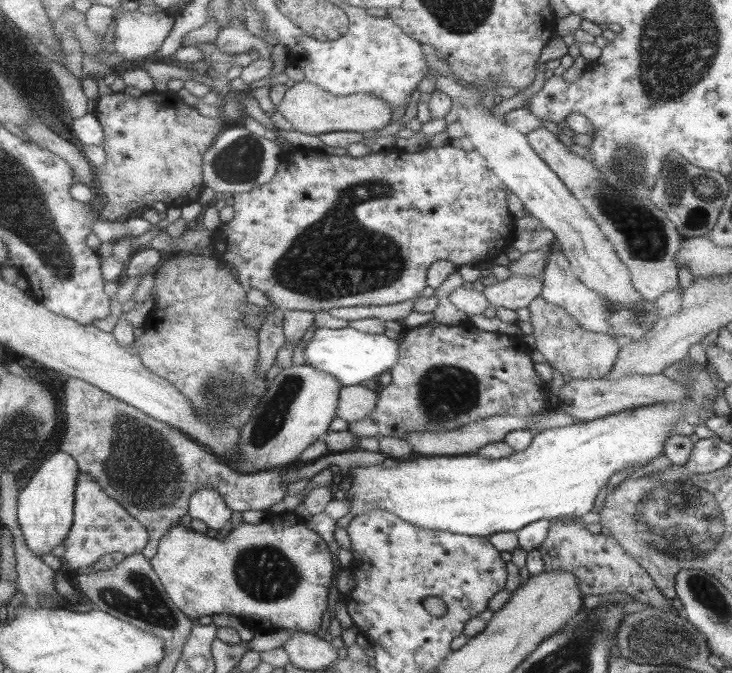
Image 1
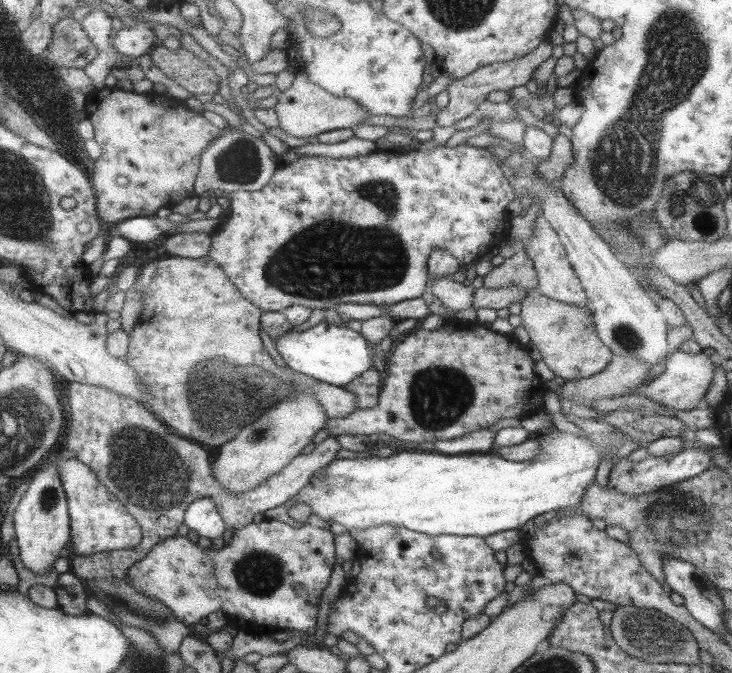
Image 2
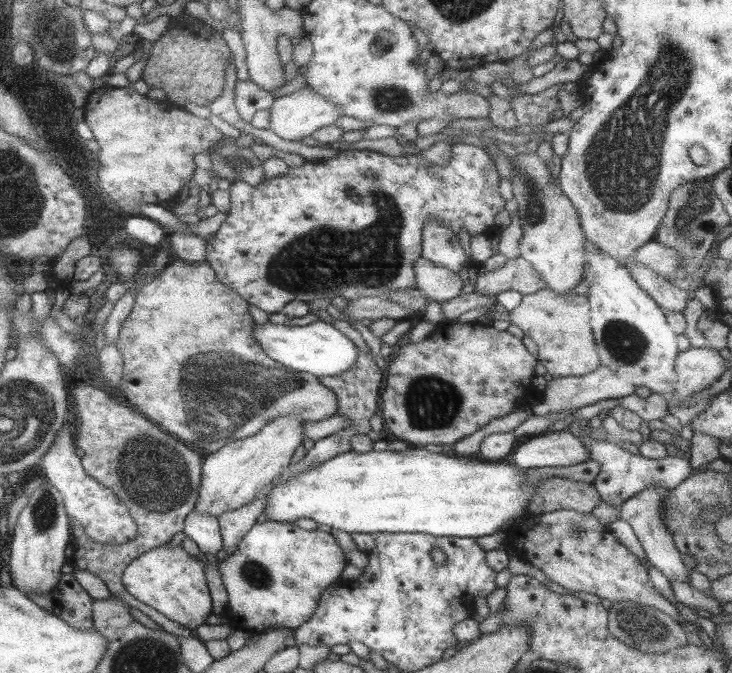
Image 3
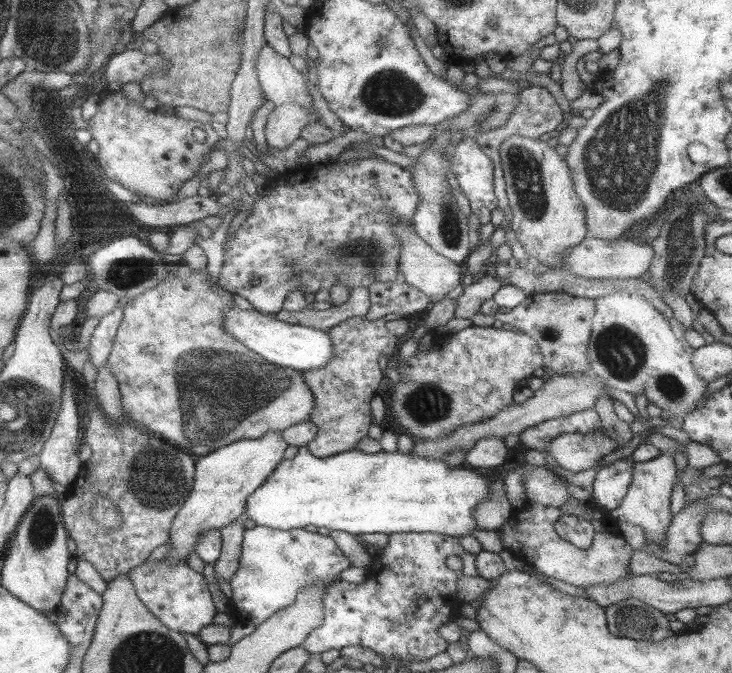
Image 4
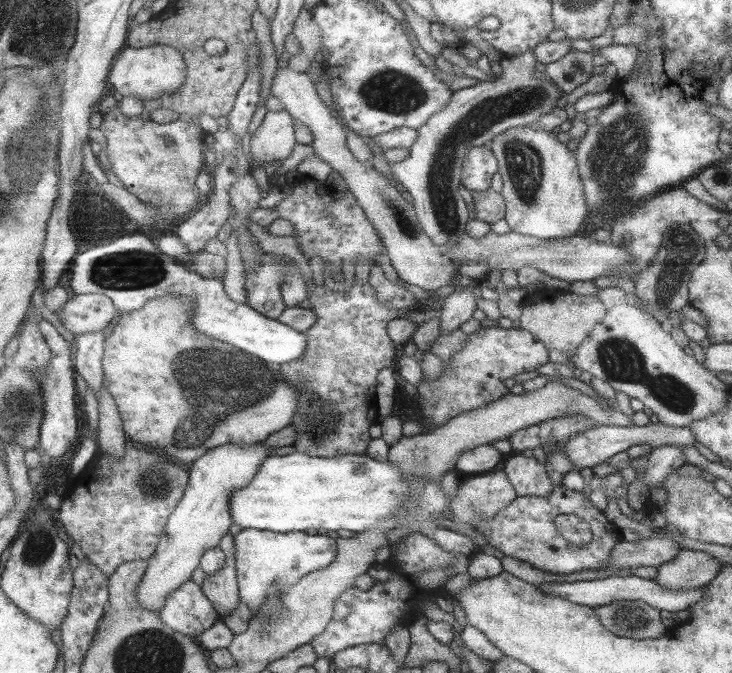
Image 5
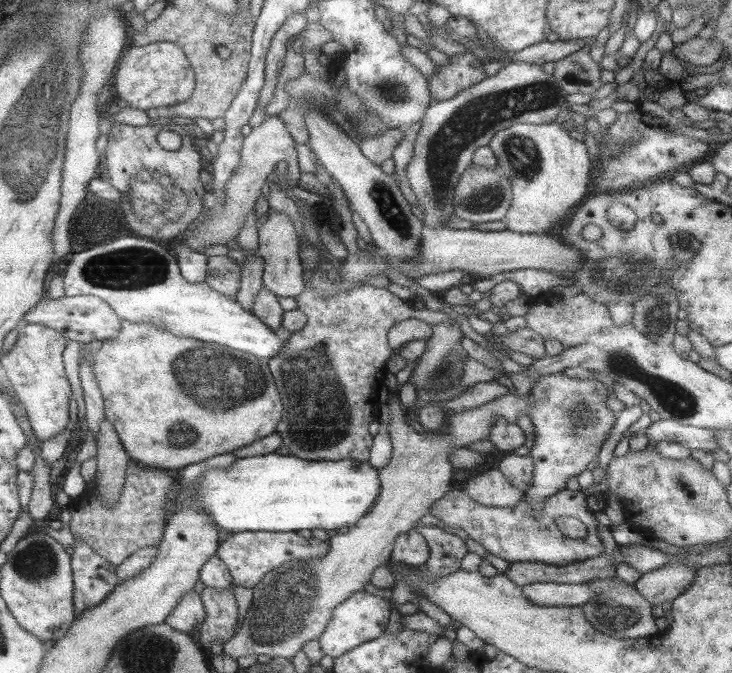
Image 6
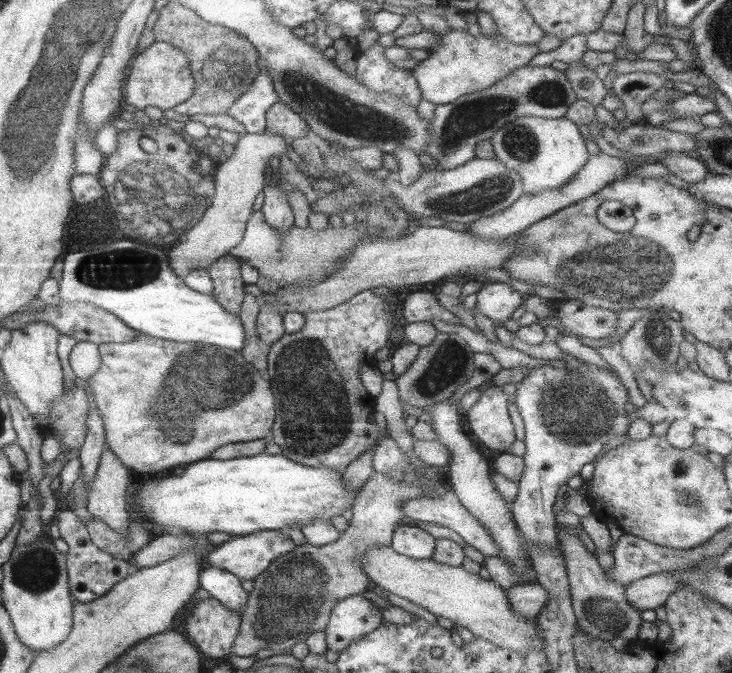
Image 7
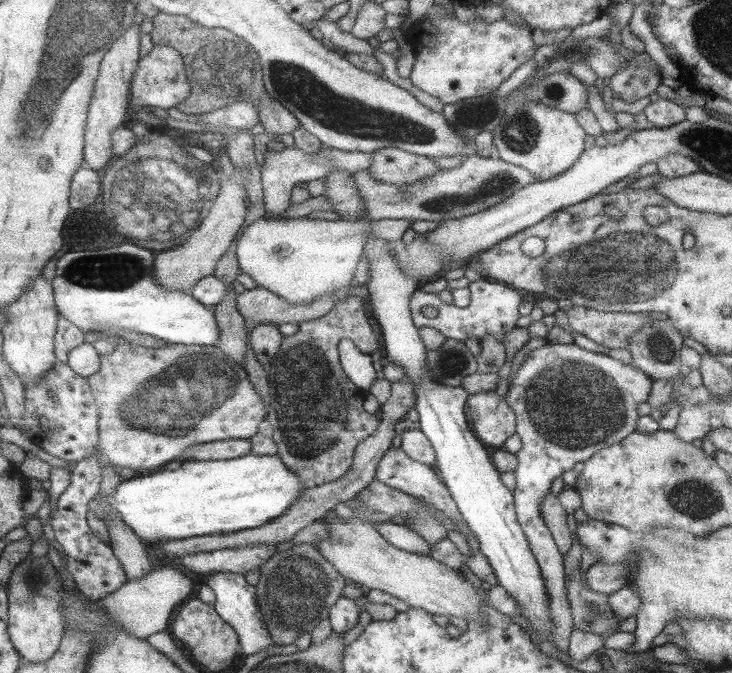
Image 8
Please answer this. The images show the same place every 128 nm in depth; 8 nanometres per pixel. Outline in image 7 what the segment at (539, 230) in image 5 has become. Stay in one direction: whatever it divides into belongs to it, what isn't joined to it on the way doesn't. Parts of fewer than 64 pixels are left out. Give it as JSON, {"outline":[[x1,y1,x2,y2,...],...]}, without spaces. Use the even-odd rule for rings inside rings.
{"outline":[[519,116,505,127,492,132,490,143,495,159,519,176,522,194,537,194,543,190,557,190,581,170,589,156,583,139,577,125,564,116,557,119]]}

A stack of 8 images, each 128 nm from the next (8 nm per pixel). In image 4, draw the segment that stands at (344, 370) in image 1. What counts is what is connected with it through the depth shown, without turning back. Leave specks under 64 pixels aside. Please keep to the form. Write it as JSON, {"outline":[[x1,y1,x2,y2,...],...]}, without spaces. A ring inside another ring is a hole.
{"outline":[[227,308,226,332,243,342,250,350,261,354,268,362,295,370,315,370,327,367,336,356,334,340,326,330,308,328,278,320,257,310]]}

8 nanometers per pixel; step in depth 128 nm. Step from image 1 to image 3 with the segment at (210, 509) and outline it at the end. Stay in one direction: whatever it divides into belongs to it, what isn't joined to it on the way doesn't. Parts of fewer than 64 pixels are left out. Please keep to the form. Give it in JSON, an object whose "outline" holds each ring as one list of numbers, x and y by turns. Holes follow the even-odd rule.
{"outline":[[191,511,183,530,187,536,197,543,205,556,217,554,224,548,221,518,201,511]]}

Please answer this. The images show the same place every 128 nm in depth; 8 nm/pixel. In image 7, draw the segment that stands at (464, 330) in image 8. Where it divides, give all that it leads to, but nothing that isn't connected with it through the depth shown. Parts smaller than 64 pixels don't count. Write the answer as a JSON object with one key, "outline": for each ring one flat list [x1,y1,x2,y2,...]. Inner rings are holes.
{"outline":[[488,281,482,283,475,292,475,307,479,313,497,325,497,322,507,321,509,314,521,304,521,294,506,283],[418,290,408,294,401,307,401,317,405,322,433,322,443,320,450,324,460,324,461,320,439,304,436,292]]}

